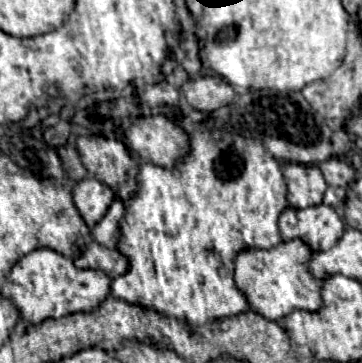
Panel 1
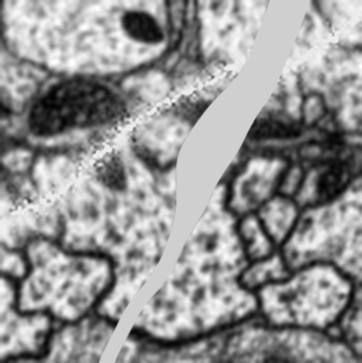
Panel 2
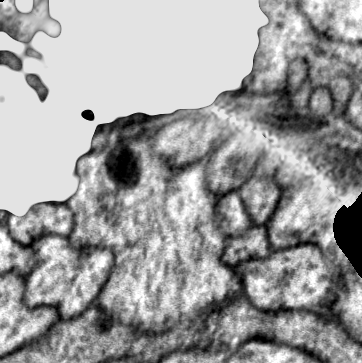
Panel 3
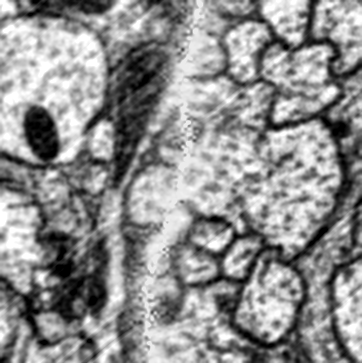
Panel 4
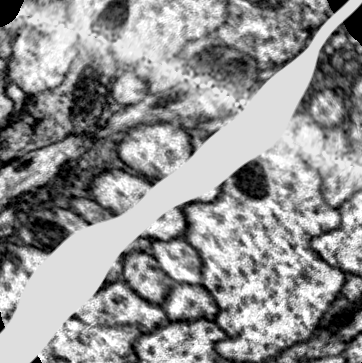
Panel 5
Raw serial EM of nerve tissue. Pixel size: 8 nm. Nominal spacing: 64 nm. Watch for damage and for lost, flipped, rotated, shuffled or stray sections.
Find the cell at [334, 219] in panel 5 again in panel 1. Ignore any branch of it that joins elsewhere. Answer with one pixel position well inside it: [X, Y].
[181, 231]

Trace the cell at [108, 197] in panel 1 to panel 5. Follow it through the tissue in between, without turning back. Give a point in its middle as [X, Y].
[145, 275]

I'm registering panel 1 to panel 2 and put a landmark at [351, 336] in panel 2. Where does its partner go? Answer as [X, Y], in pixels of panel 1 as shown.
[6, 327]

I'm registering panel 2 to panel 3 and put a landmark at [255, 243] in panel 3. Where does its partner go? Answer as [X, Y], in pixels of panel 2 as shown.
[272, 265]

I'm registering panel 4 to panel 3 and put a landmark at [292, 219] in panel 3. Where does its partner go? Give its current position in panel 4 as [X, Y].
[208, 300]

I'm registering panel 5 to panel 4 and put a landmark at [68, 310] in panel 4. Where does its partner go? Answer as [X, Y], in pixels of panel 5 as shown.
[3, 153]

